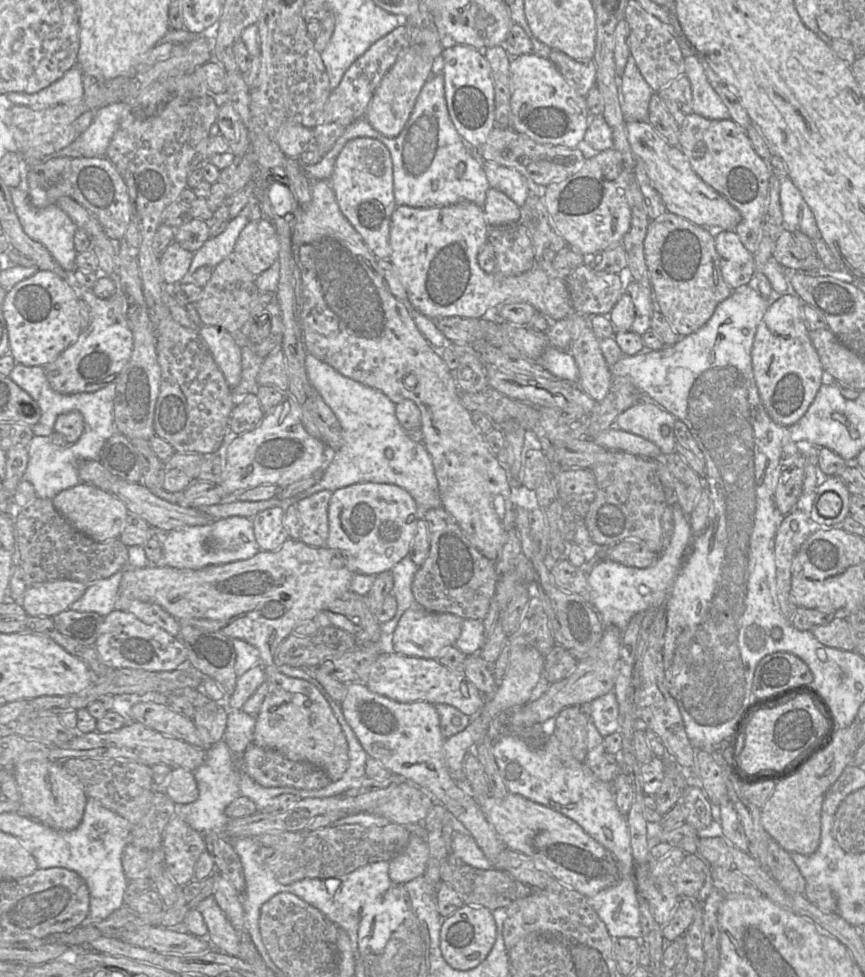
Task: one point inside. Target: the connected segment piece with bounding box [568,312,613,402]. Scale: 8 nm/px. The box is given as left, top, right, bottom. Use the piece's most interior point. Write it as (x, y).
(595, 378)

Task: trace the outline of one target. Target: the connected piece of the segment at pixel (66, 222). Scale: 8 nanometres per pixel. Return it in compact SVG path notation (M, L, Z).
M23 185L10 189L17 216L25 233L30 238L42 243L57 263L65 271L72 273L76 269L75 260L78 254L74 245L74 235L78 228L76 224L57 204L52 204L41 209L34 207Z

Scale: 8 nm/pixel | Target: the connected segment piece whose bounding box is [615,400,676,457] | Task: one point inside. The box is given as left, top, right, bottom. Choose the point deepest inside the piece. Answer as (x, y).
(647, 419)

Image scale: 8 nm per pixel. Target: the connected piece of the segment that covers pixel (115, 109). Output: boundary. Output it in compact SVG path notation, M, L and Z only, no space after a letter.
M126 102L101 107L96 111L89 127L69 147L54 155L87 158L105 156L121 120L132 110L134 109Z

